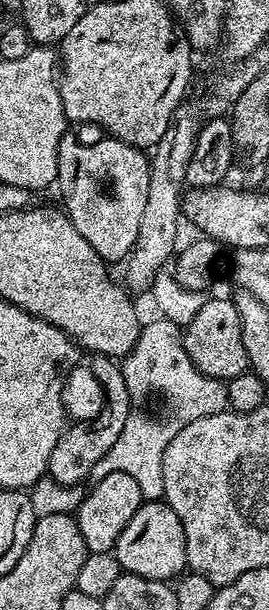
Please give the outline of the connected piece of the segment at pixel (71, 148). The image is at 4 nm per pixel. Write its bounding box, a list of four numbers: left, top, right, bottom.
[57,133,151,265]

